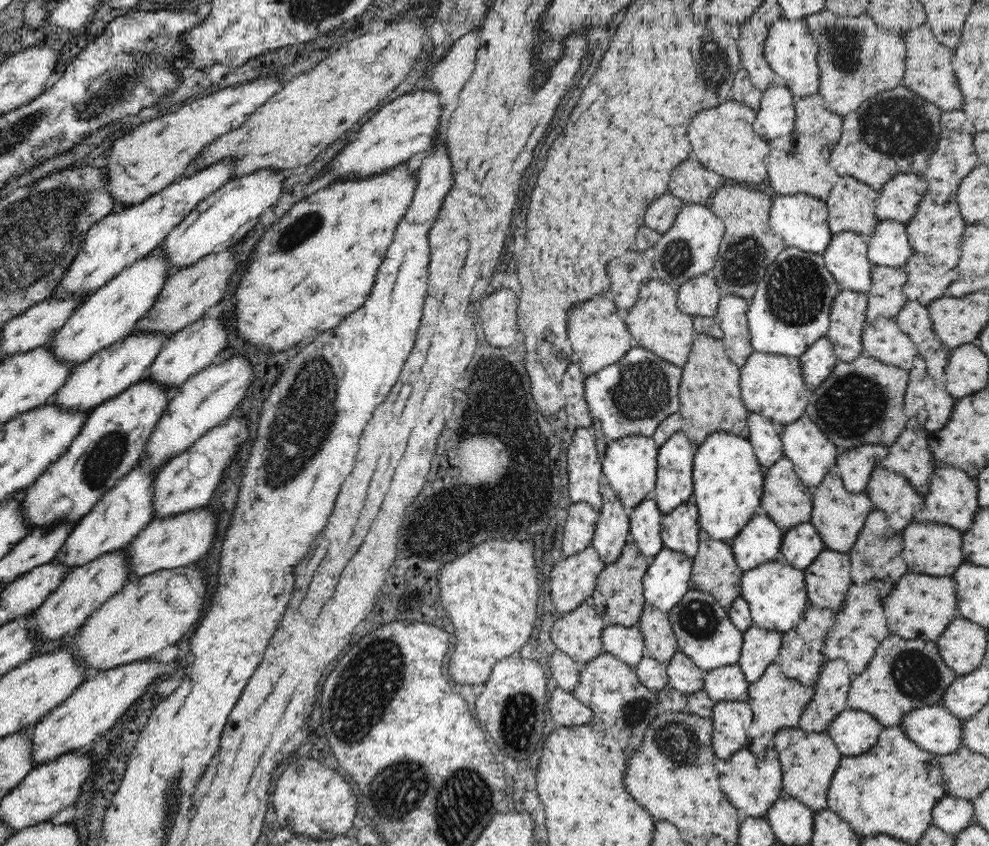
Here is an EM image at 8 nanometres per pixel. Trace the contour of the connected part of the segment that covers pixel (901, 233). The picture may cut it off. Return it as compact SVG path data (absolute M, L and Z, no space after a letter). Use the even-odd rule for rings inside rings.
M882 220L875 233L867 237L867 257L874 265L904 269L913 253L906 224L894 220Z

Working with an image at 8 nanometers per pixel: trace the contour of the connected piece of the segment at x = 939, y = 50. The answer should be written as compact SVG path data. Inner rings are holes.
M927 25L905 31L903 39L907 48L903 85L922 96L922 98L930 100L932 104L936 104L940 110L962 108L962 92L958 88L954 68L952 68L954 50L942 46L942 43L933 35Z

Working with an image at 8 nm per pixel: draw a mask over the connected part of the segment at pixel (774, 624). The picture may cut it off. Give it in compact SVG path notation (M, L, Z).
M777 559L752 570L743 571L741 596L749 604L756 627L782 634L796 629L807 608L812 604L807 594L804 571L788 564L786 560Z

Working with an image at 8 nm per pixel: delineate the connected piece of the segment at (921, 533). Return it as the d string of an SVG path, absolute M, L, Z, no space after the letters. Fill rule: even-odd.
M912 523L902 532L903 557L912 572L930 576L952 577L956 569L965 562L962 550L963 532L948 525Z

